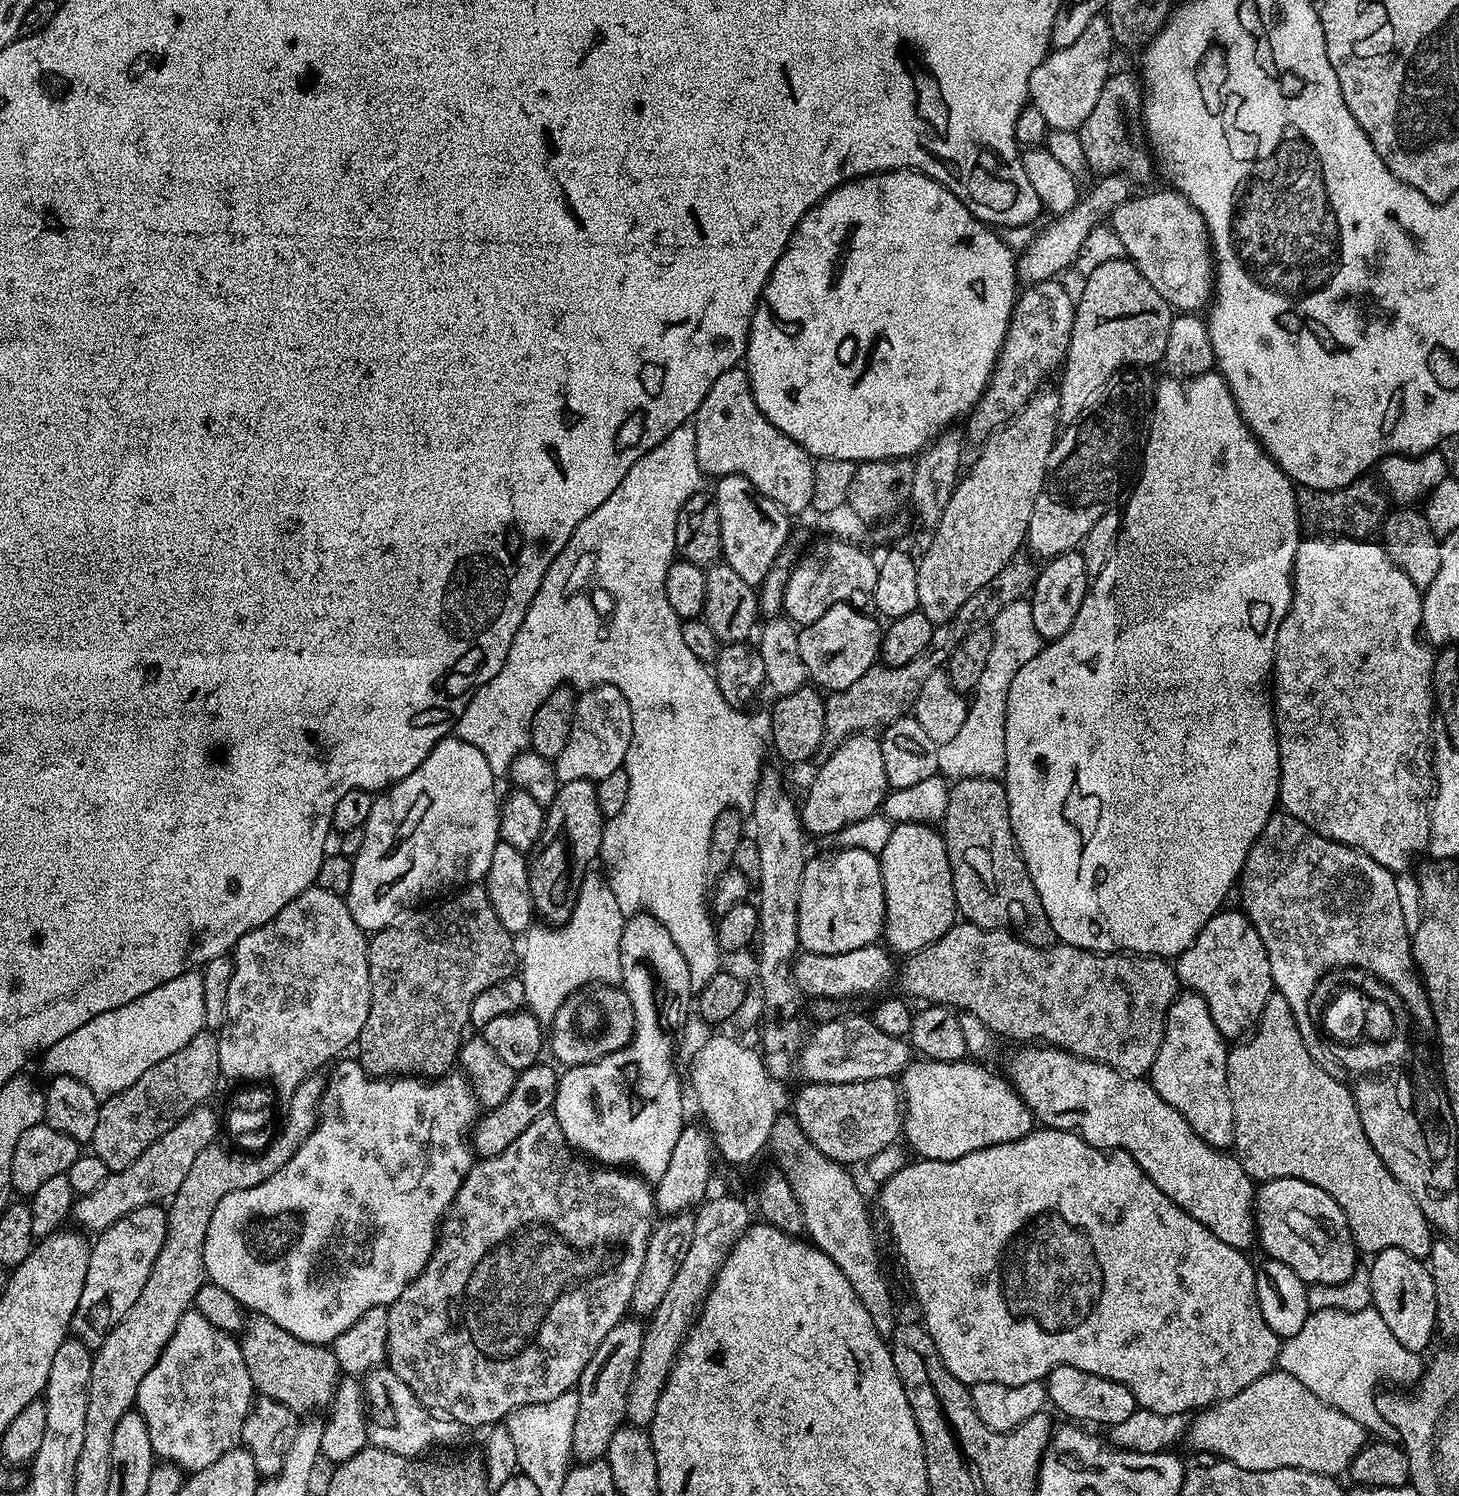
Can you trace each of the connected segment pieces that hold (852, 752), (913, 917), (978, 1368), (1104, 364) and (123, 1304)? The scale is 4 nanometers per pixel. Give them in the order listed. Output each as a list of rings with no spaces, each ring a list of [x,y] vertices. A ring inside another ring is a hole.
[[[875,735],[851,736],[843,740],[834,751],[827,753],[826,759],[828,761],[817,770],[799,811],[800,823],[804,825],[809,837],[832,838],[851,824],[862,822],[862,818],[877,815],[890,791],[880,741]]]
[[[900,822],[878,854],[884,883],[882,940],[893,953],[911,954],[930,946],[957,923],[958,911],[944,837],[928,822]]]
[[[1040,1126],[1014,1142],[1002,1142],[998,1146],[974,1150],[974,1154],[966,1154],[957,1160],[917,1159],[915,1162],[909,1162],[902,1170],[898,1170],[898,1174],[889,1178],[879,1191],[880,1212],[884,1215],[885,1222],[888,1223],[888,1232],[892,1235],[893,1242],[896,1243],[896,1252],[900,1255],[901,1262],[904,1263],[904,1272],[908,1275],[909,1282],[912,1283],[912,1292],[916,1295],[917,1302],[920,1303],[920,1312],[924,1315],[923,1327],[928,1329],[930,1338],[934,1342],[946,1370],[950,1370],[950,1374],[954,1374],[954,1378],[958,1378],[963,1384],[971,1386],[978,1382],[1002,1382],[1006,1386],[1022,1386],[1026,1382],[1043,1381],[1058,1366],[1078,1366],[1078,1370],[1086,1370],[1090,1374],[1098,1374],[1102,1378],[1126,1386],[1134,1394],[1139,1407],[1149,1408],[1158,1414],[1169,1416],[1170,1414],[1192,1414],[1215,1404],[1218,1400],[1229,1400],[1230,1397],[1236,1396],[1238,1390],[1244,1390],[1246,1386],[1250,1386],[1250,1382],[1262,1378],[1267,1372],[1271,1372],[1277,1367],[1282,1340],[1281,1337],[1273,1334],[1270,1326],[1266,1326],[1266,1318],[1262,1318],[1262,1310],[1258,1306],[1258,1298],[1256,1297],[1256,1268],[1254,1264],[1251,1264],[1244,1257],[1247,1255],[1241,1249],[1226,1246],[1226,1242],[1222,1242],[1222,1238],[1214,1238],[1214,1234],[1210,1234],[1210,1230],[1206,1230],[1206,1226],[1202,1226],[1202,1222],[1190,1218],[1190,1214],[1186,1214],[1186,1210],[1182,1210],[1173,1200],[1166,1198],[1166,1194],[1162,1194],[1162,1190],[1158,1190],[1158,1186],[1154,1186],[1154,1182],[1150,1182],[1150,1178],[1138,1166],[1138,1162],[1134,1162],[1134,1158],[1128,1152],[1095,1148],[1072,1132]]]
[[[1131,260],[1102,261],[1085,278],[1080,296],[1078,292],[1072,337],[1059,373],[1061,425],[1075,425],[1115,372],[1125,366],[1159,365],[1164,358],[1166,338],[1170,338],[1173,315],[1172,305],[1146,282]]]
[[[147,1204],[114,1222],[106,1231],[99,1233],[92,1244],[90,1266],[86,1270],[86,1286],[82,1286],[82,1298],[78,1298],[78,1310],[70,1329],[75,1339],[95,1350],[108,1337],[108,1332],[134,1306],[158,1252],[166,1242],[168,1213],[160,1204]]]

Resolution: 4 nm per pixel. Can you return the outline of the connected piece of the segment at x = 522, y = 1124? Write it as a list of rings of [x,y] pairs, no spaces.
[[[537,1062],[519,1073],[514,1082],[514,1090],[510,1090],[506,1102],[502,1102],[497,1108],[487,1109],[475,1121],[470,1132],[470,1144],[477,1157],[502,1154],[502,1150],[506,1150],[506,1146],[510,1146],[510,1142],[514,1142],[514,1138],[518,1138],[518,1134],[522,1134],[522,1130],[526,1130],[526,1126],[534,1122],[534,1118],[549,1115],[553,1111],[560,1076],[550,1065],[544,1063]]]

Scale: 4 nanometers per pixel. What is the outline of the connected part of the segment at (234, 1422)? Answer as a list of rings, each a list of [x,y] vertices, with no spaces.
[[[189,1310],[178,1322],[178,1330],[174,1330],[170,1342],[162,1350],[150,1374],[142,1378],[135,1407],[146,1422],[146,1430],[150,1430],[153,1453],[161,1461],[174,1464],[191,1474],[218,1462],[222,1454],[241,1443],[240,1431],[252,1411],[253,1403],[254,1389],[250,1370],[246,1370],[246,1362],[242,1362],[242,1350],[237,1337],[218,1330],[218,1326],[206,1322],[202,1314]]]

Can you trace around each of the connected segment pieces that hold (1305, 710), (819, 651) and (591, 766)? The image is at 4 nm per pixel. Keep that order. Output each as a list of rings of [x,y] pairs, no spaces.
[[[1309,535],[1309,536],[1308,536],[1308,537],[1307,537],[1307,538],[1304,538],[1304,539],[1301,539],[1301,542],[1300,542],[1300,545],[1299,545],[1299,546],[1298,546],[1298,550],[1297,550],[1297,551],[1296,551],[1296,553],[1295,553],[1295,554],[1294,554],[1294,566],[1293,566],[1293,567],[1292,567],[1292,601],[1291,601],[1291,602],[1290,602],[1290,606],[1289,606],[1289,607],[1288,607],[1288,613],[1287,613],[1287,614],[1286,614],[1286,618],[1282,618],[1282,626],[1278,626],[1278,638],[1277,638],[1277,639],[1276,639],[1276,662],[1275,662],[1275,664],[1273,664],[1273,666],[1272,666],[1272,674],[1273,674],[1273,677],[1274,677],[1274,719],[1275,719],[1275,721],[1276,721],[1276,737],[1277,737],[1277,738],[1278,738],[1278,746],[1279,746],[1279,747],[1280,747],[1280,799],[1279,799],[1279,801],[1278,801],[1278,804],[1279,804],[1279,807],[1280,807],[1280,808],[1281,808],[1281,809],[1283,809],[1283,811],[1286,811],[1286,812],[1289,812],[1289,814],[1291,814],[1291,815],[1292,815],[1292,816],[1293,816],[1293,817],[1294,817],[1294,818],[1298,818],[1298,819],[1299,819],[1299,820],[1301,820],[1301,821],[1302,821],[1302,823],[1303,823],[1303,824],[1305,824],[1305,825],[1306,825],[1306,826],[1310,826],[1310,827],[1311,827],[1311,828],[1313,828],[1313,829],[1314,829],[1314,830],[1315,830],[1315,832],[1317,832],[1317,833],[1318,833],[1318,834],[1322,834],[1322,835],[1323,835],[1323,836],[1325,836],[1325,837],[1326,837],[1326,838],[1330,838],[1330,839],[1331,839],[1331,840],[1337,840],[1337,841],[1338,841],[1338,843],[1340,843],[1340,844],[1345,844],[1345,845],[1346,845],[1346,846],[1347,846],[1347,848],[1357,848],[1357,849],[1358,849],[1358,850],[1359,850],[1359,851],[1362,851],[1362,852],[1364,852],[1364,853],[1365,853],[1365,854],[1366,854],[1366,855],[1369,855],[1369,856],[1370,856],[1370,858],[1372,858],[1372,859],[1373,859],[1373,860],[1374,860],[1374,861],[1376,861],[1376,862],[1378,862],[1378,863],[1380,863],[1380,864],[1381,864],[1381,865],[1382,865],[1382,866],[1384,866],[1384,867],[1386,867],[1386,868],[1388,868],[1388,869],[1389,869],[1389,871],[1391,871],[1391,872],[1393,872],[1393,873],[1395,873],[1395,874],[1401,874],[1401,873],[1407,873],[1407,872],[1408,872],[1408,871],[1409,871],[1409,869],[1411,869],[1411,868],[1412,868],[1412,867],[1410,867],[1410,866],[1411,866],[1411,864],[1412,864],[1412,863],[1414,863],[1414,864],[1413,864],[1413,865],[1415,865],[1415,864],[1416,864],[1416,863],[1417,863],[1417,860],[1416,860],[1416,855],[1418,855],[1418,854],[1419,854],[1419,852],[1425,852],[1425,853],[1427,853],[1427,852],[1428,852],[1428,851],[1429,851],[1429,848],[1430,848],[1430,841],[1431,841],[1431,838],[1432,838],[1432,814],[1431,814],[1431,811],[1430,811],[1430,797],[1431,797],[1431,796],[1432,796],[1432,795],[1433,795],[1433,792],[1434,792],[1434,771],[1433,771],[1433,753],[1432,753],[1432,752],[1431,752],[1431,751],[1430,751],[1430,749],[1431,749],[1431,748],[1432,748],[1432,747],[1433,747],[1433,737],[1434,737],[1434,729],[1433,729],[1433,730],[1432,730],[1432,716],[1433,716],[1433,720],[1434,720],[1434,697],[1433,697],[1433,691],[1432,691],[1432,666],[1433,666],[1433,661],[1434,661],[1434,652],[1431,652],[1431,650],[1432,650],[1432,651],[1433,651],[1433,649],[1432,649],[1432,648],[1431,648],[1431,647],[1429,647],[1429,645],[1428,645],[1428,644],[1427,644],[1427,643],[1425,643],[1425,641],[1424,641],[1424,640],[1423,640],[1423,639],[1422,639],[1422,592],[1421,592],[1421,589],[1418,589],[1418,588],[1416,588],[1416,587],[1415,587],[1415,586],[1414,586],[1414,582],[1413,582],[1413,581],[1412,581],[1412,580],[1411,580],[1411,579],[1410,579],[1410,578],[1409,578],[1409,577],[1408,577],[1408,576],[1407,576],[1407,574],[1405,574],[1405,573],[1404,573],[1404,572],[1403,572],[1403,571],[1402,571],[1402,569],[1401,569],[1401,568],[1399,568],[1399,566],[1397,566],[1397,564],[1396,564],[1396,563],[1394,563],[1394,561],[1393,561],[1393,560],[1391,560],[1391,559],[1390,559],[1390,557],[1388,557],[1388,554],[1387,554],[1387,552],[1385,552],[1385,551],[1384,551],[1384,549],[1383,549],[1383,547],[1381,547],[1381,545],[1380,545],[1380,544],[1379,544],[1379,543],[1376,543],[1376,544],[1372,544],[1372,543],[1376,543],[1376,542],[1369,542],[1369,541],[1368,541],[1368,540],[1352,540],[1352,539],[1350,539],[1350,538],[1349,538],[1349,537],[1348,537],[1348,536],[1313,536],[1313,535]]]
[[[835,604],[818,618],[818,622],[805,624],[799,629],[798,650],[802,653],[802,662],[806,662],[808,678],[813,685],[828,688],[829,693],[841,692],[846,686],[858,682],[858,678],[877,663],[882,652],[882,624],[875,615],[868,614],[851,604]]]
[[[597,684],[594,688],[581,691],[576,697],[574,722],[570,726],[570,738],[566,738],[566,746],[562,754],[554,761],[556,777],[561,784],[578,782],[579,780],[597,781],[606,778],[606,774],[614,774],[614,770],[624,767],[626,750],[630,750],[632,737],[632,719],[630,706],[613,684]]]

